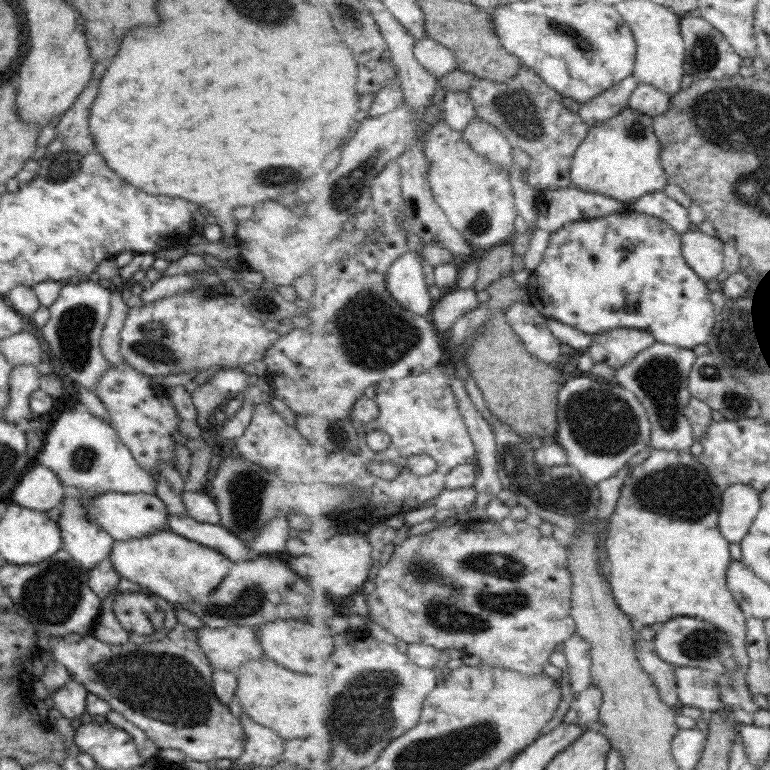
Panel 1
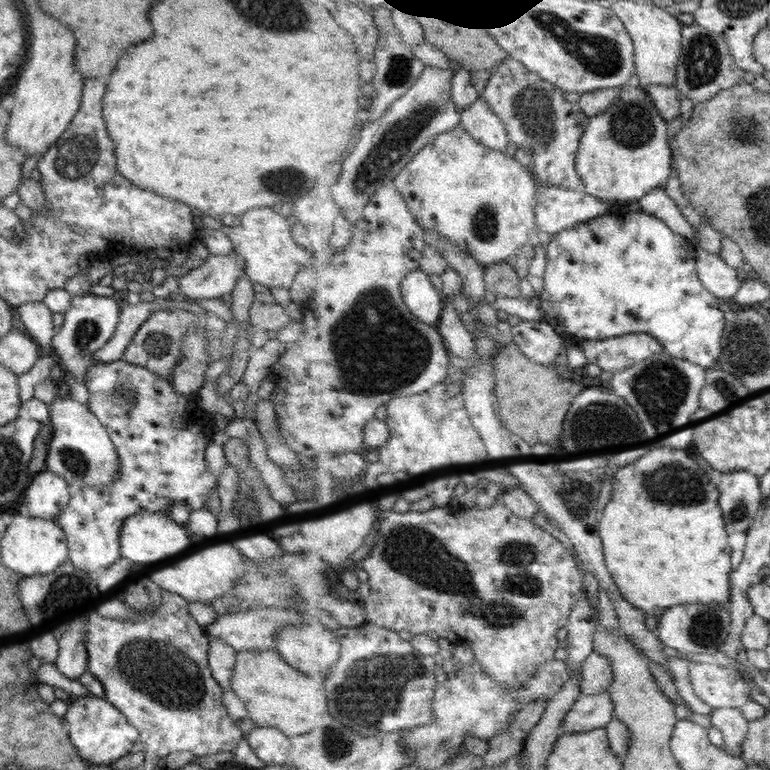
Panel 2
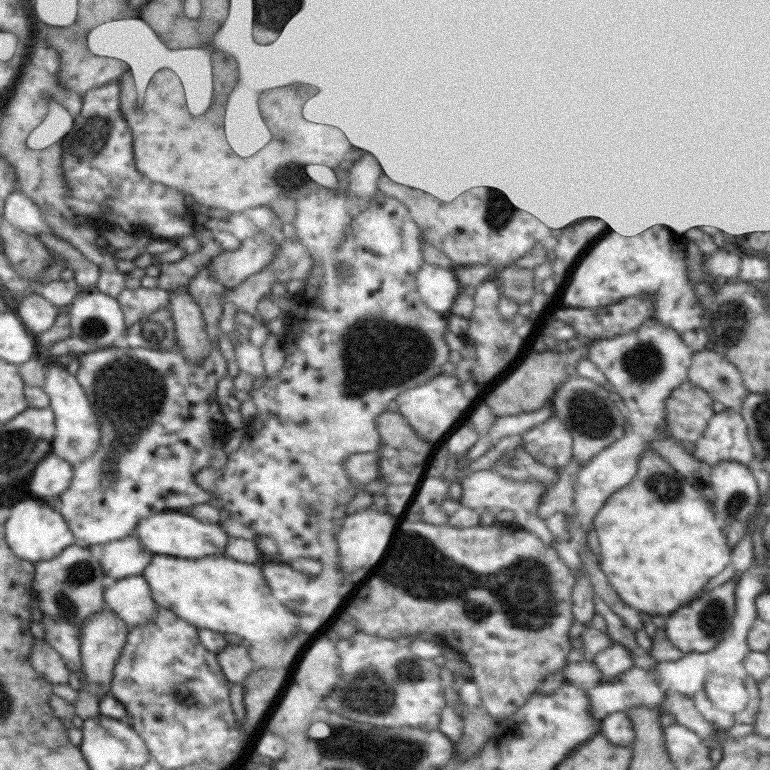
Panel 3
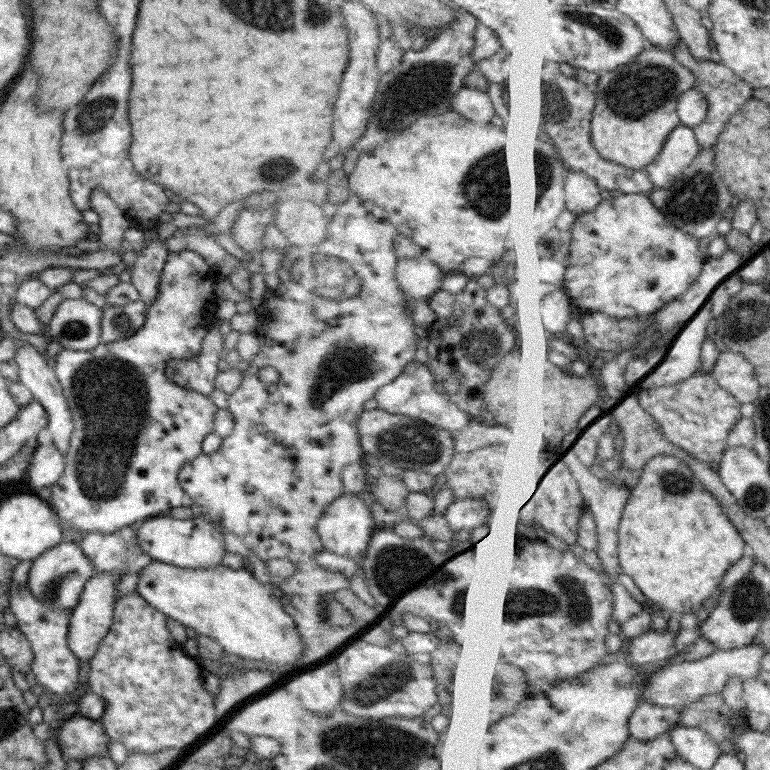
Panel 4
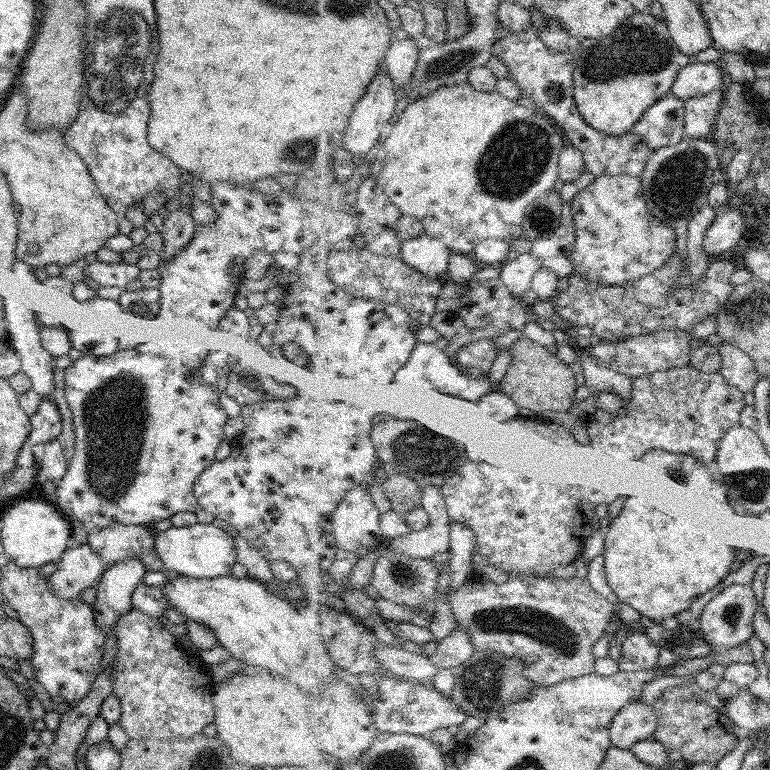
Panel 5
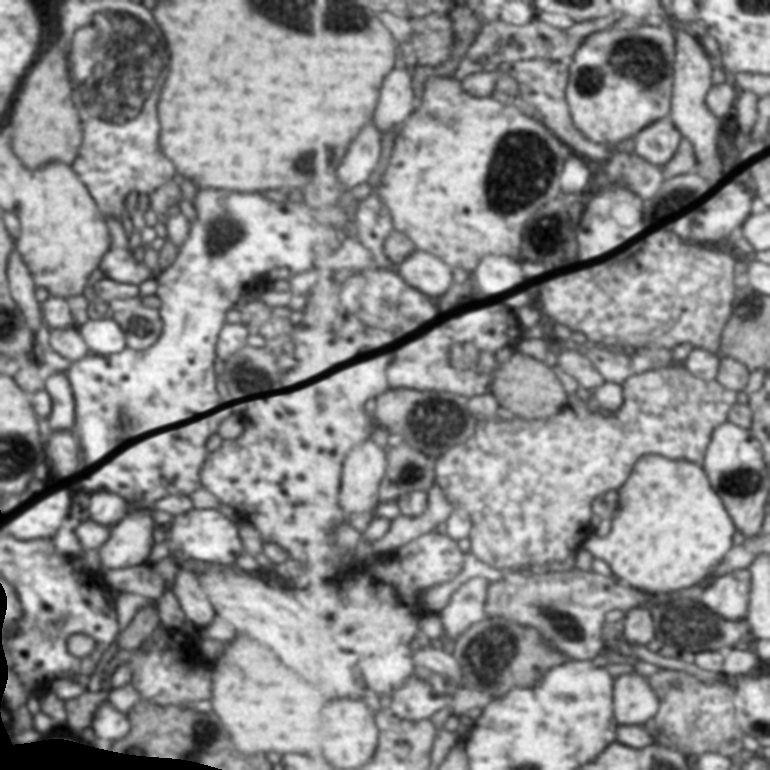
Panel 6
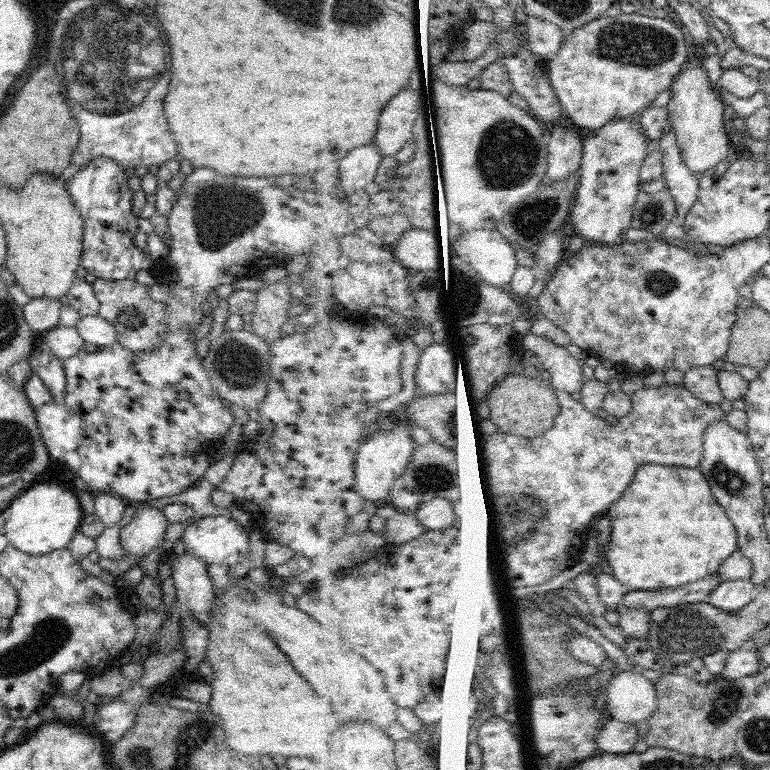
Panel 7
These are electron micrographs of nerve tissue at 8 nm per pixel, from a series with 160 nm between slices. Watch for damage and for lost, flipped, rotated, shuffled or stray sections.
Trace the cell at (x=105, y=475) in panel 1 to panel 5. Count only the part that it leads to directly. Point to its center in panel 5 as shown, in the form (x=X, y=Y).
(x=24, y=330)

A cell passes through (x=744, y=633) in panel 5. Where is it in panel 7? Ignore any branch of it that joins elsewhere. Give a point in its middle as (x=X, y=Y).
(x=732, y=597)

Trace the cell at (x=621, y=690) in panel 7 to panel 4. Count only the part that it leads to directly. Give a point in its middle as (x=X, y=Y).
(x=651, y=721)

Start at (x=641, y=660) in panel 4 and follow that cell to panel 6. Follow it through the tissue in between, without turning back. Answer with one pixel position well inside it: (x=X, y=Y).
(x=639, y=625)

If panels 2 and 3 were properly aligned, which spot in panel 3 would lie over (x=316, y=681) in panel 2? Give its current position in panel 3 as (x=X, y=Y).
(x=304, y=678)

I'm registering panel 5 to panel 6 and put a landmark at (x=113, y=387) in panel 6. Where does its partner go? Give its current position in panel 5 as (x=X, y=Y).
(x=105, y=389)

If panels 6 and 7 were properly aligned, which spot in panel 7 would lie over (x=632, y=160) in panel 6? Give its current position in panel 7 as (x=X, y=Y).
(x=622, y=151)

